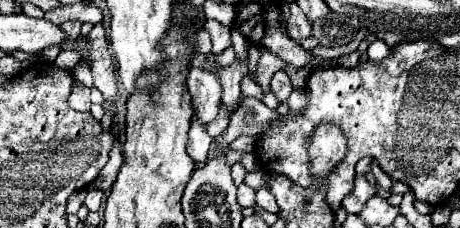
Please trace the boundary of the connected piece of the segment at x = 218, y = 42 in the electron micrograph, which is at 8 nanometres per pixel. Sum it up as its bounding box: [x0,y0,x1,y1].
[200,20,230,54]

